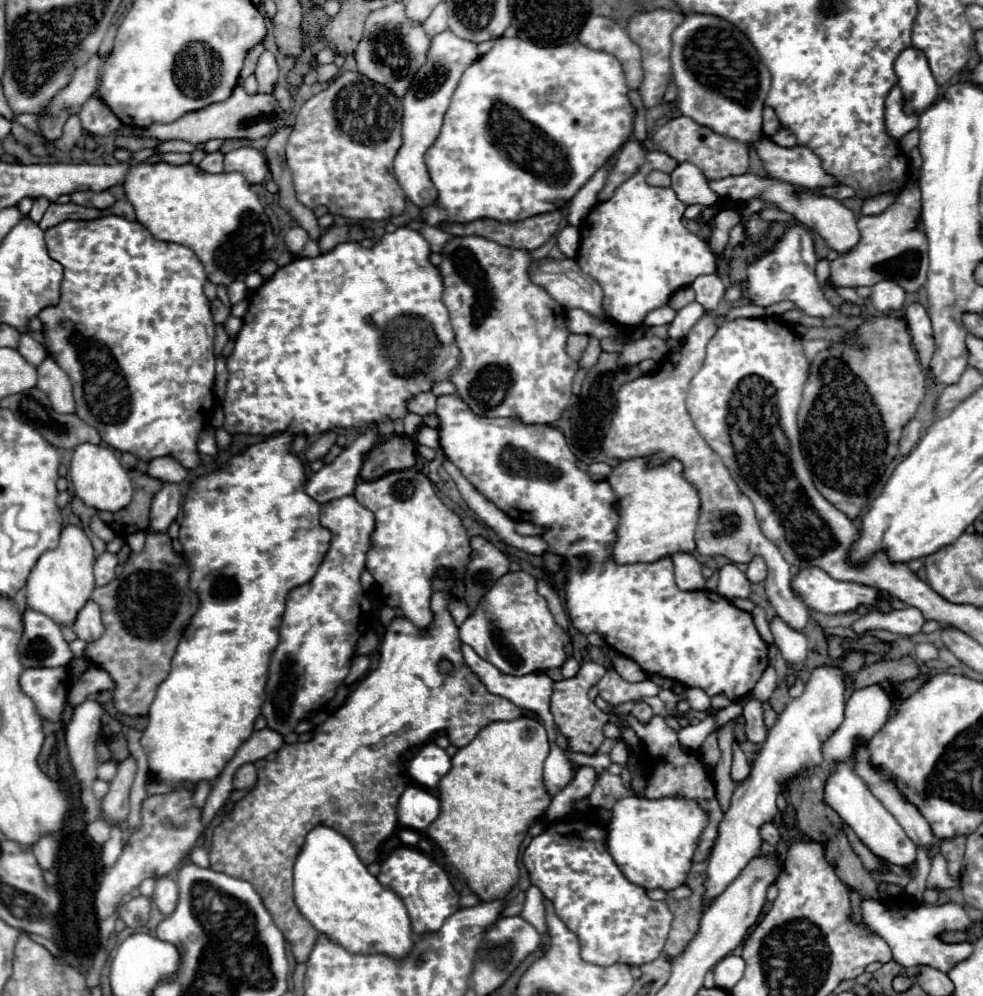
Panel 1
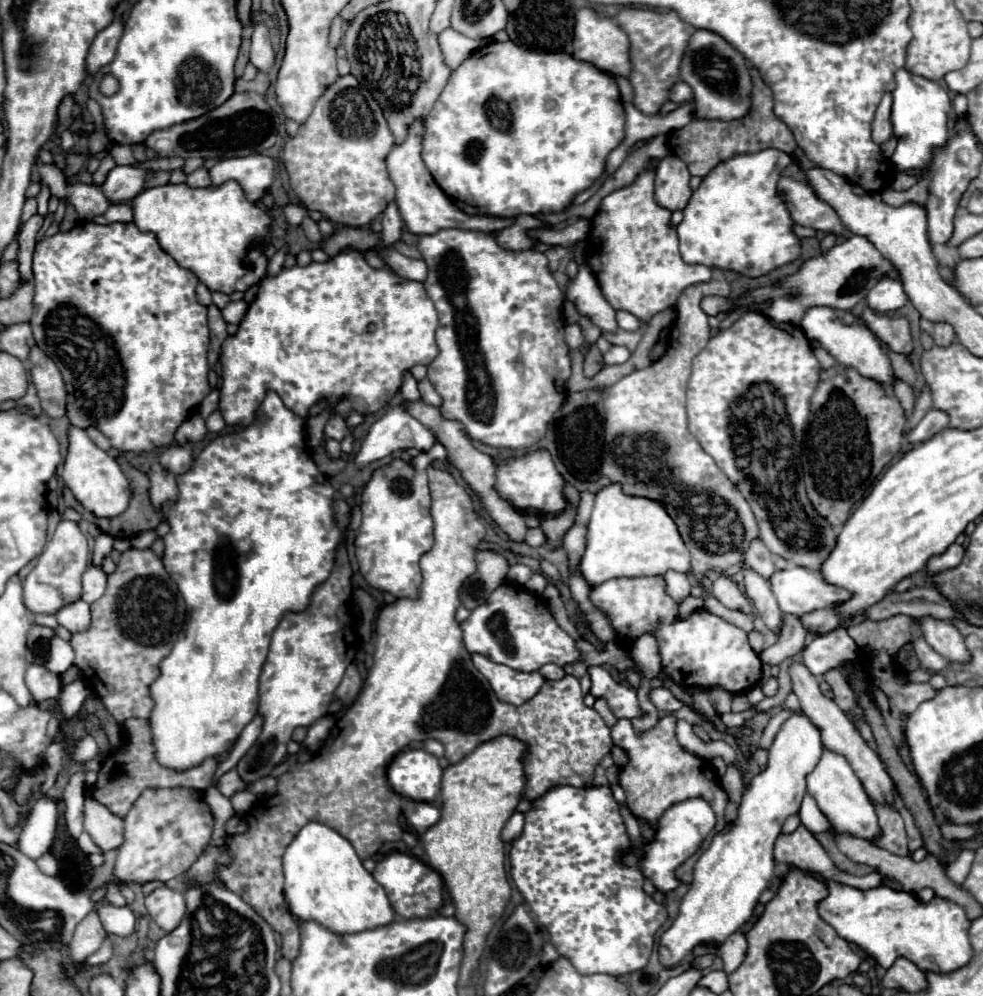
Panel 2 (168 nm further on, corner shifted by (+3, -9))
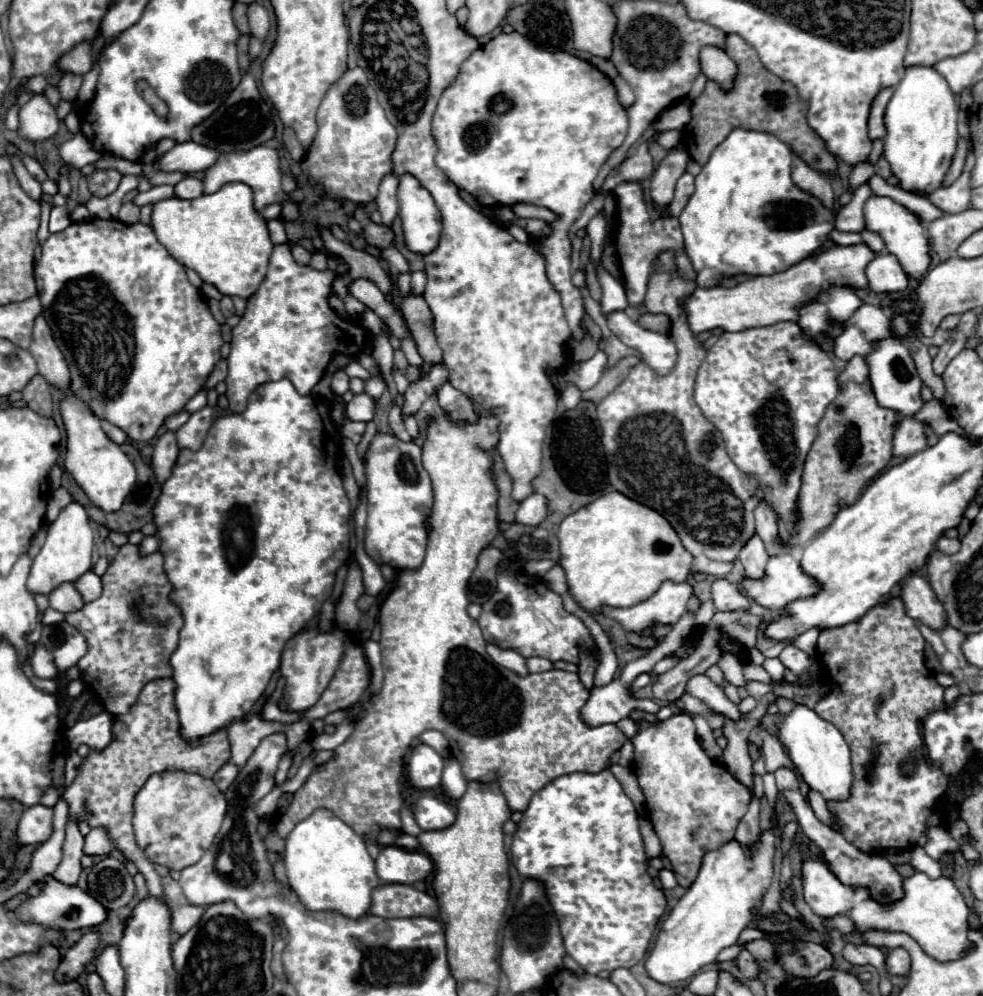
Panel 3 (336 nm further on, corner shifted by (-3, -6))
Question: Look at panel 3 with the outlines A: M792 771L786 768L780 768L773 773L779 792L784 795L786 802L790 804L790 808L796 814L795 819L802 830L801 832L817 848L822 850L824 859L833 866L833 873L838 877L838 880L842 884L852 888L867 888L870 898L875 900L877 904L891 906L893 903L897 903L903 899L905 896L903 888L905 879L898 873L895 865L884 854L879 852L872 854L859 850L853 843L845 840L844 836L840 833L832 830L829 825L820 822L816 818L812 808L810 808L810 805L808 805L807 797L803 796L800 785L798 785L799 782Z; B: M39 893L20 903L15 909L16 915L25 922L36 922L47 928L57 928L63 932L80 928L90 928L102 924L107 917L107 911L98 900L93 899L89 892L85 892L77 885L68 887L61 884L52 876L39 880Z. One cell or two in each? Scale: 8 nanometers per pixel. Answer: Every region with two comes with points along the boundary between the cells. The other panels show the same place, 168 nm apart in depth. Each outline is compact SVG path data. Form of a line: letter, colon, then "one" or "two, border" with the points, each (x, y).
A: one
B: one

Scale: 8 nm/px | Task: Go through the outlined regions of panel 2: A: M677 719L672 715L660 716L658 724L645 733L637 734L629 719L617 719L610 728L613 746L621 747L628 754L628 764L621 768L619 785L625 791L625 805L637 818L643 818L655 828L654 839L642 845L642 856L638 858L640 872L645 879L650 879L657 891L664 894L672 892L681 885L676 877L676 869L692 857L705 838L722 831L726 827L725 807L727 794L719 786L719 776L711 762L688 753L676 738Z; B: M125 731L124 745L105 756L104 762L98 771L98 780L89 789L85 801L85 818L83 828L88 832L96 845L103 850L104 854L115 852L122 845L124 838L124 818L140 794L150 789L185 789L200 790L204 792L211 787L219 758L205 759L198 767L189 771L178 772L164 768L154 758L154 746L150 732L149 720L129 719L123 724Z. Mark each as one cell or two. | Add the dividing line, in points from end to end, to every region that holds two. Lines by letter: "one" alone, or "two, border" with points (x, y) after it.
A: two, border (655, 828), (657, 819), (673, 803), (701, 797), (715, 816), (712, 833)
B: two, border (89, 795), (106, 806), (123, 818)

